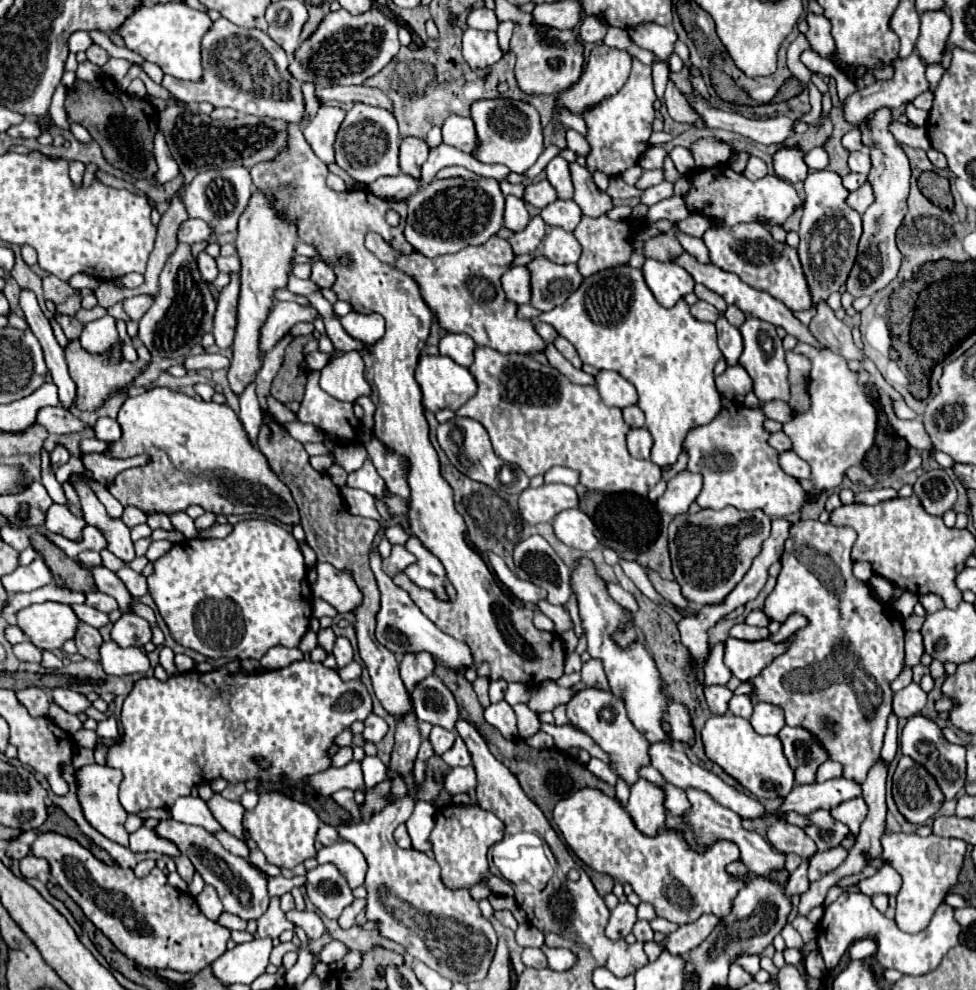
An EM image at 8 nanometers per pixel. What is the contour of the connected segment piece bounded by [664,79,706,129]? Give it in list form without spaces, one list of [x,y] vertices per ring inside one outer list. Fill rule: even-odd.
[[[668,79],[668,85],[666,85],[666,93],[664,93],[664,103],[668,107],[668,113],[672,115],[674,121],[680,121],[680,123],[690,123],[698,129],[704,129],[706,123],[696,115],[696,111],[686,103],[684,95],[678,91],[678,87]]]

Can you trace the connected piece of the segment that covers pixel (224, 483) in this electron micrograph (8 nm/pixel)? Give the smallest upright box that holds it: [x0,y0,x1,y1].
[108,387,300,527]

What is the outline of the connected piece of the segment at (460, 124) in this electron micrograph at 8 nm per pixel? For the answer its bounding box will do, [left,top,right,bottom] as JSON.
[442,115,478,153]

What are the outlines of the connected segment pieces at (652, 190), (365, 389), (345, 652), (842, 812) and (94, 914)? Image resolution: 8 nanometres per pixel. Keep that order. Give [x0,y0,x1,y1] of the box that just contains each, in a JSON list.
[[642,181,674,205],[320,351,372,401],[334,637,352,671],[830,797,868,833],[32,833,230,973]]

